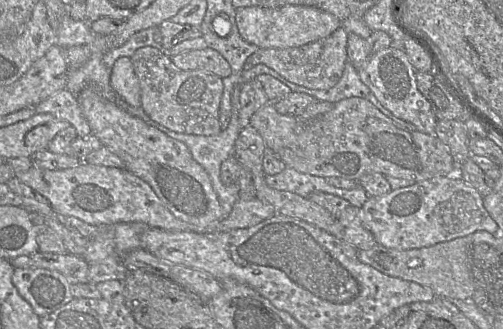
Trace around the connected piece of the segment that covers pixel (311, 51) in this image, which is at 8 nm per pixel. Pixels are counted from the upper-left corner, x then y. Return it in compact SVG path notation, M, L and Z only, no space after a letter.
M340 27L326 38L299 47L259 49L248 57L245 68L264 64L297 85L329 89L337 84L348 62L347 38L347 32Z

